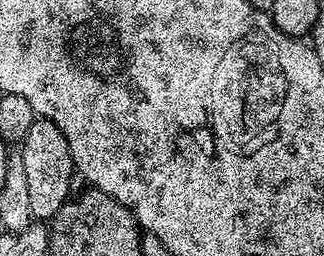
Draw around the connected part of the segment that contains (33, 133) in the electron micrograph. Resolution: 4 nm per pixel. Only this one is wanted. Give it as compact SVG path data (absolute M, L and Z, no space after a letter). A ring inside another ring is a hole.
M37 116L34 124L30 124L30 132L26 132L18 152L22 156L22 168L26 172L33 219L50 220L73 193L74 167L70 156L70 144L66 144L66 136L58 132L58 124L54 124L49 118Z

